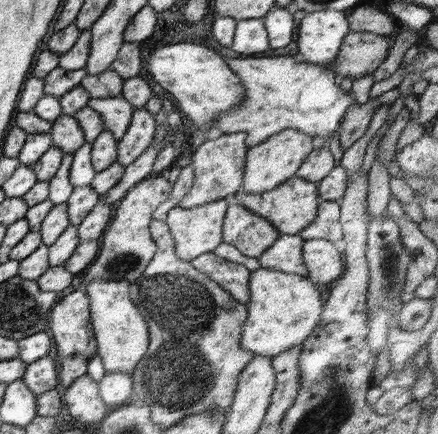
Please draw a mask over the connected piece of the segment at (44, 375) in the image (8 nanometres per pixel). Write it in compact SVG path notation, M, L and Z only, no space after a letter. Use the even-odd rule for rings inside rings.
M48 355L29 364L22 380L36 396L54 390L59 384L56 360Z

